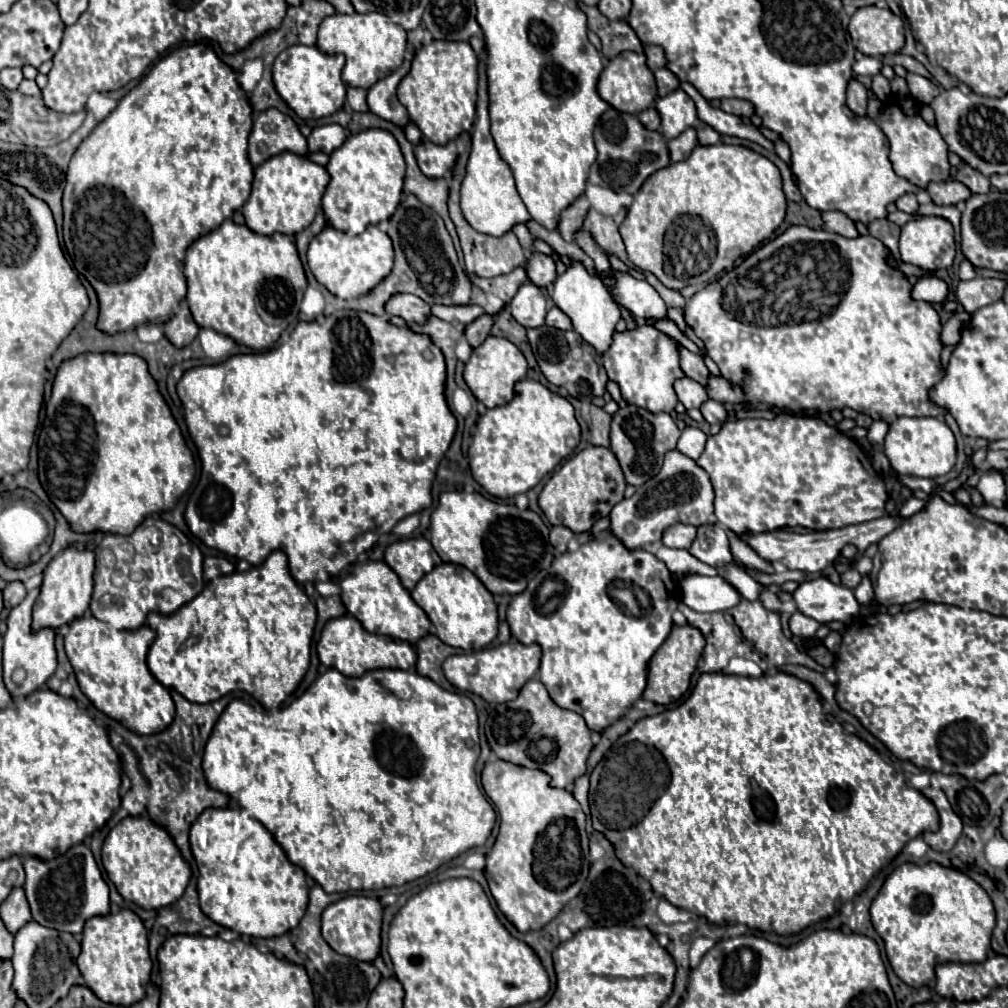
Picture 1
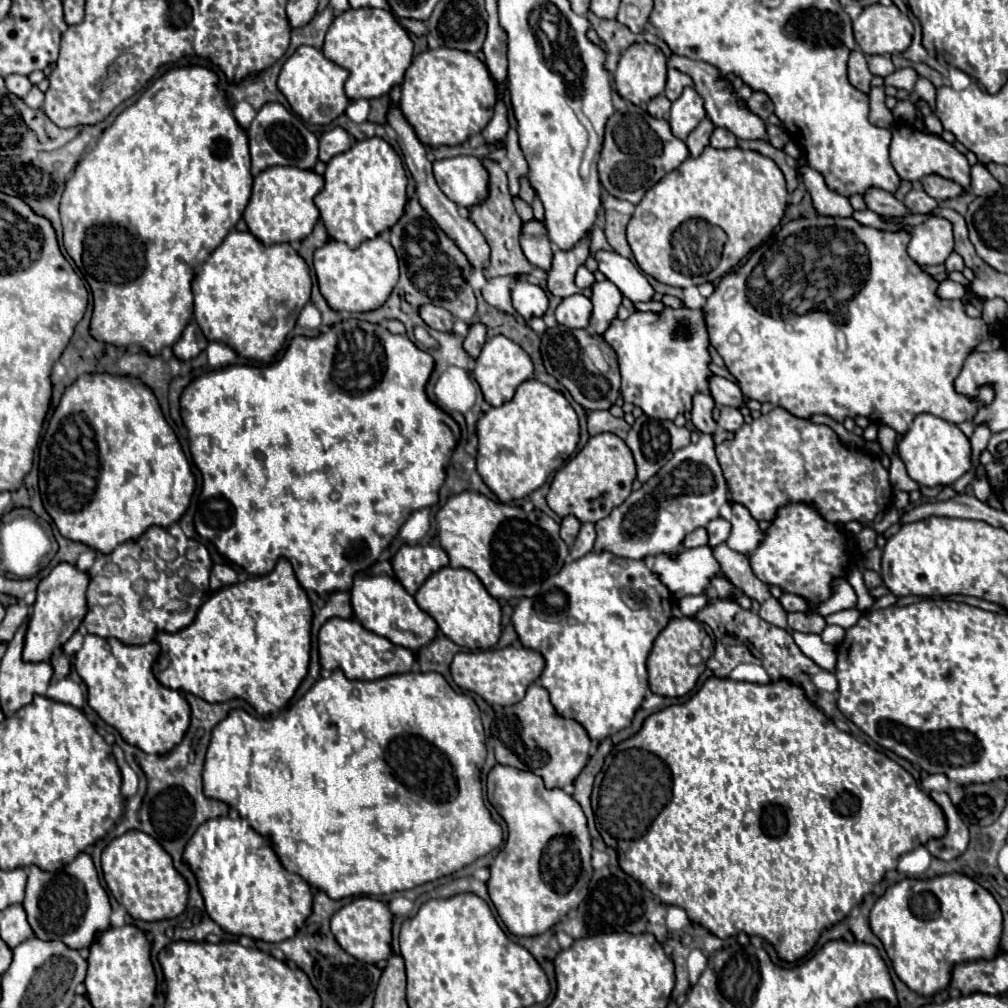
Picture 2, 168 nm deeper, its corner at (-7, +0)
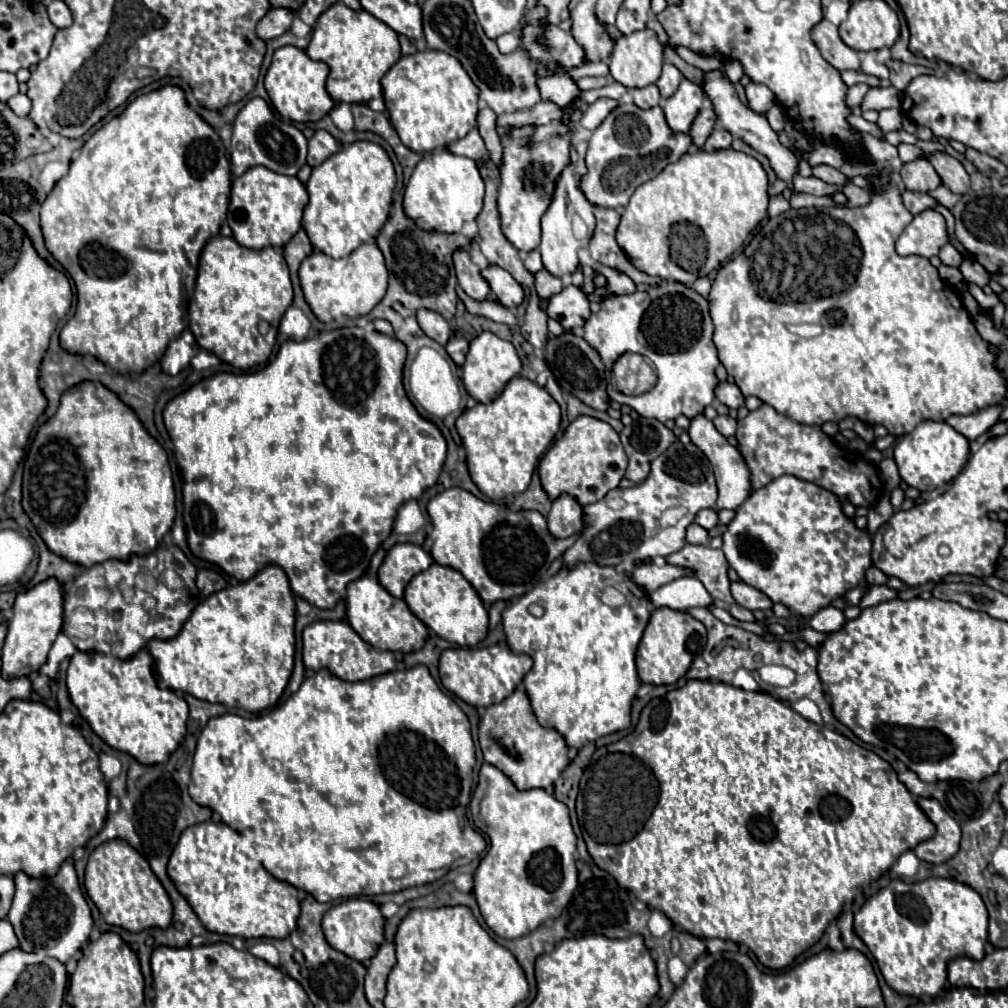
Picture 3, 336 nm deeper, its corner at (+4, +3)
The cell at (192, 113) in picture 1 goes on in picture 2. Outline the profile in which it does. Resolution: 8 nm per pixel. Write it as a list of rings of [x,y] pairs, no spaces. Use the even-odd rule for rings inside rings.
[[[188,66],[188,68],[172,68],[156,82],[152,82],[136,104],[128,106],[110,128],[106,128],[96,142],[94,150],[82,158],[80,166],[76,166],[74,174],[66,182],[62,200],[60,200],[60,218],[64,230],[64,248],[70,258],[76,262],[78,270],[86,278],[92,296],[94,296],[94,312],[90,320],[90,336],[112,346],[140,346],[146,354],[158,356],[164,346],[172,346],[180,340],[182,330],[192,320],[192,278],[200,270],[200,264],[222,244],[224,236],[236,226],[240,220],[252,188],[250,174],[250,154],[248,154],[248,136],[236,122],[226,96],[216,88],[216,74],[204,66]]]

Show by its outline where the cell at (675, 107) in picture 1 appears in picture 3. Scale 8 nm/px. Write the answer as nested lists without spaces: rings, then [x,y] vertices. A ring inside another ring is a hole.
[[[681,79],[681,85],[675,91],[675,95],[667,97],[661,103],[661,109],[665,111],[667,125],[675,133],[687,133],[689,125],[693,123],[693,117],[697,115],[697,111],[703,105],[703,97],[705,95],[701,93],[699,85],[695,85],[689,79]]]

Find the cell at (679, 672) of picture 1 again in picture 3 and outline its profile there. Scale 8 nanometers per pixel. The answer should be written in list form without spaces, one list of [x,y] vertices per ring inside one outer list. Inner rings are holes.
[[[667,607],[655,609],[651,613],[649,625],[641,637],[639,649],[637,649],[637,673],[643,683],[649,685],[673,685],[677,683],[691,667],[695,655],[703,651],[703,645],[707,641],[707,633],[701,621],[691,617],[685,611],[673,611]]]

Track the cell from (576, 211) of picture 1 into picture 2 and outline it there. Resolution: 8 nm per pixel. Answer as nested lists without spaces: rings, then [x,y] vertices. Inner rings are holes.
[[[582,238],[572,250],[558,250],[554,248],[554,258],[552,258],[552,268],[548,270],[548,292],[560,298],[572,296],[578,290],[574,284],[576,270],[586,262],[588,258],[588,238]]]

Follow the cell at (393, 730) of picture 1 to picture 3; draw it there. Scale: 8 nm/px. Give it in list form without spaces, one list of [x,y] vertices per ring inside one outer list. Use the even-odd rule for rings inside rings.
[[[417,665],[405,671],[391,671],[385,675],[377,675],[367,681],[343,681],[329,673],[327,669],[319,669],[311,677],[307,677],[299,691],[293,693],[283,705],[273,707],[253,719],[239,715],[219,715],[209,719],[205,729],[197,739],[197,751],[191,767],[191,785],[189,795],[195,803],[211,807],[221,815],[221,819],[237,829],[243,837],[243,849],[257,857],[261,867],[265,867],[279,881],[287,881],[293,887],[299,887],[311,893],[321,903],[331,903],[337,899],[359,897],[359,895],[377,895],[377,893],[393,893],[415,885],[431,883],[451,869],[471,863],[477,859],[485,847],[485,837],[475,831],[467,819],[467,805],[471,799],[473,785],[473,765],[475,765],[475,747],[471,737],[471,727],[467,715],[461,707],[439,689],[435,679],[431,677],[425,665]]]

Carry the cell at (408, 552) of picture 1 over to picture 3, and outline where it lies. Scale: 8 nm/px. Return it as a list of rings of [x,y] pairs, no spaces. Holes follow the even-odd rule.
[[[403,543],[395,545],[387,551],[381,567],[379,567],[379,581],[393,593],[395,597],[403,597],[405,585],[421,571],[425,571],[433,563],[433,557],[419,545]]]

